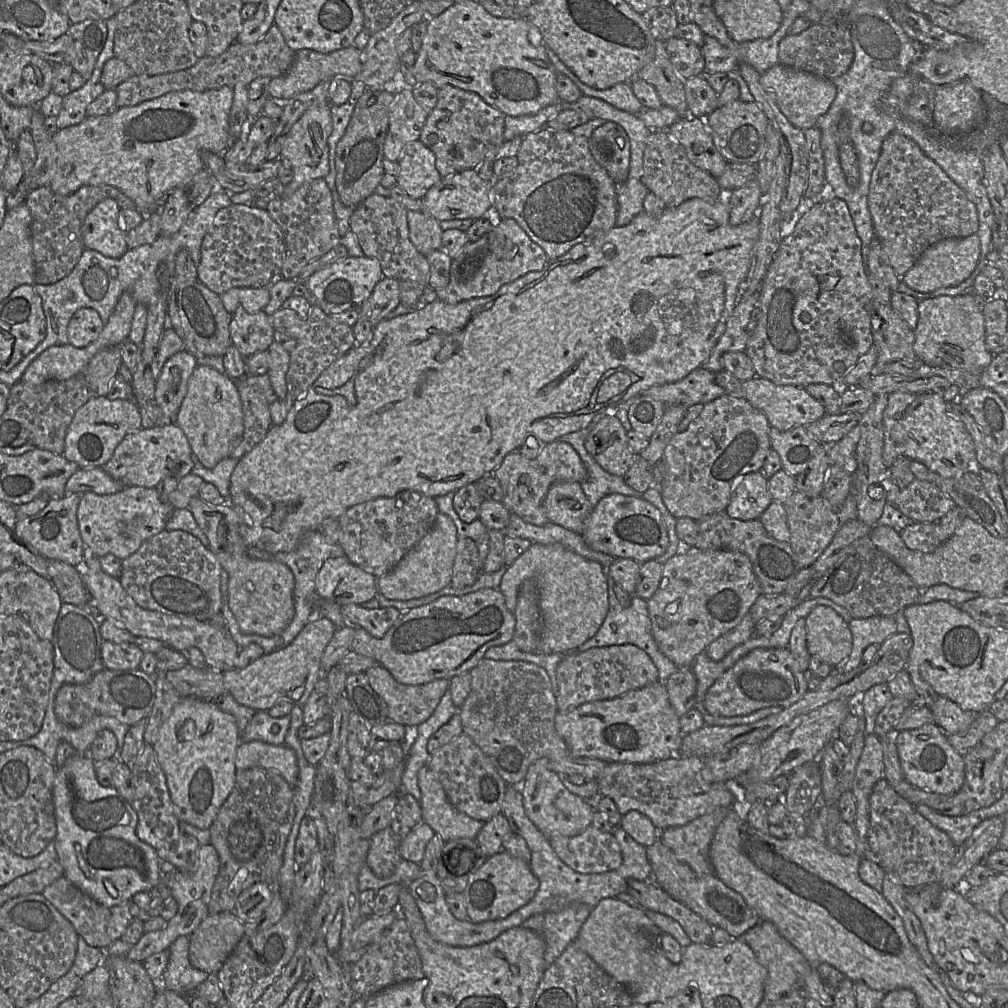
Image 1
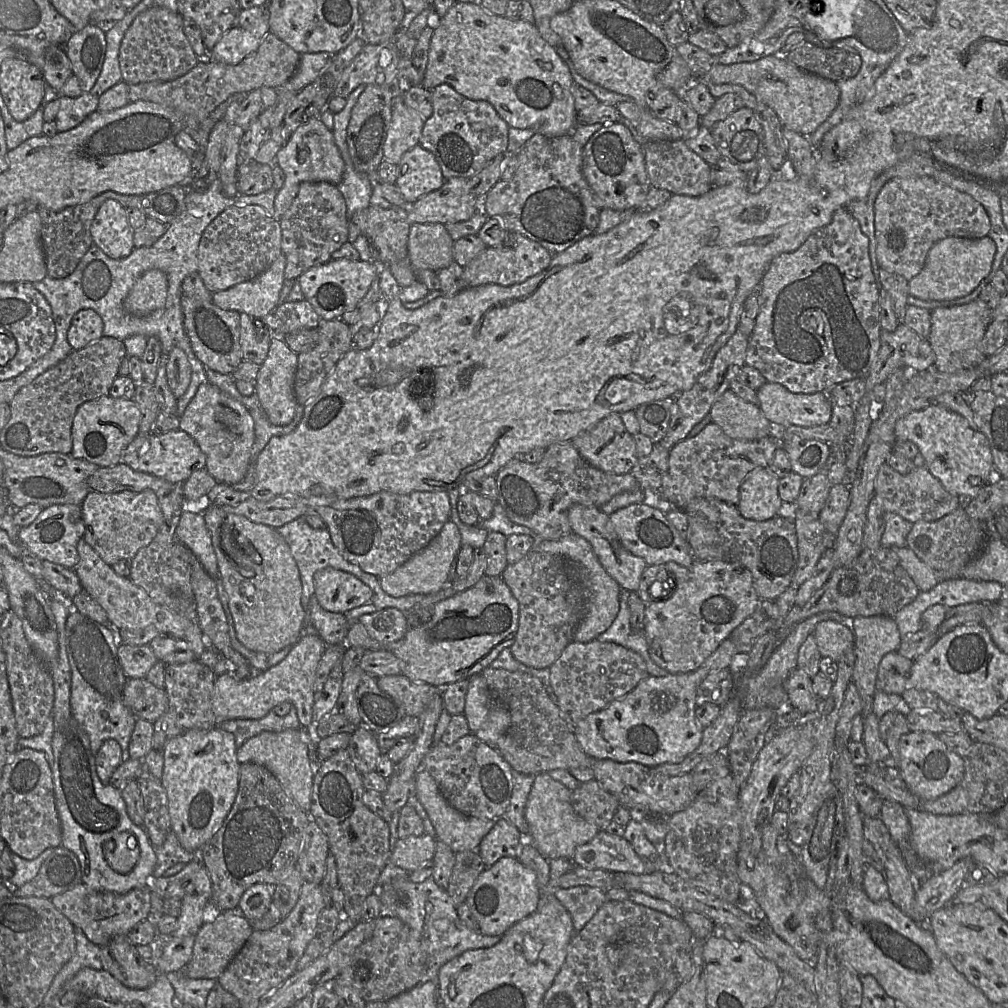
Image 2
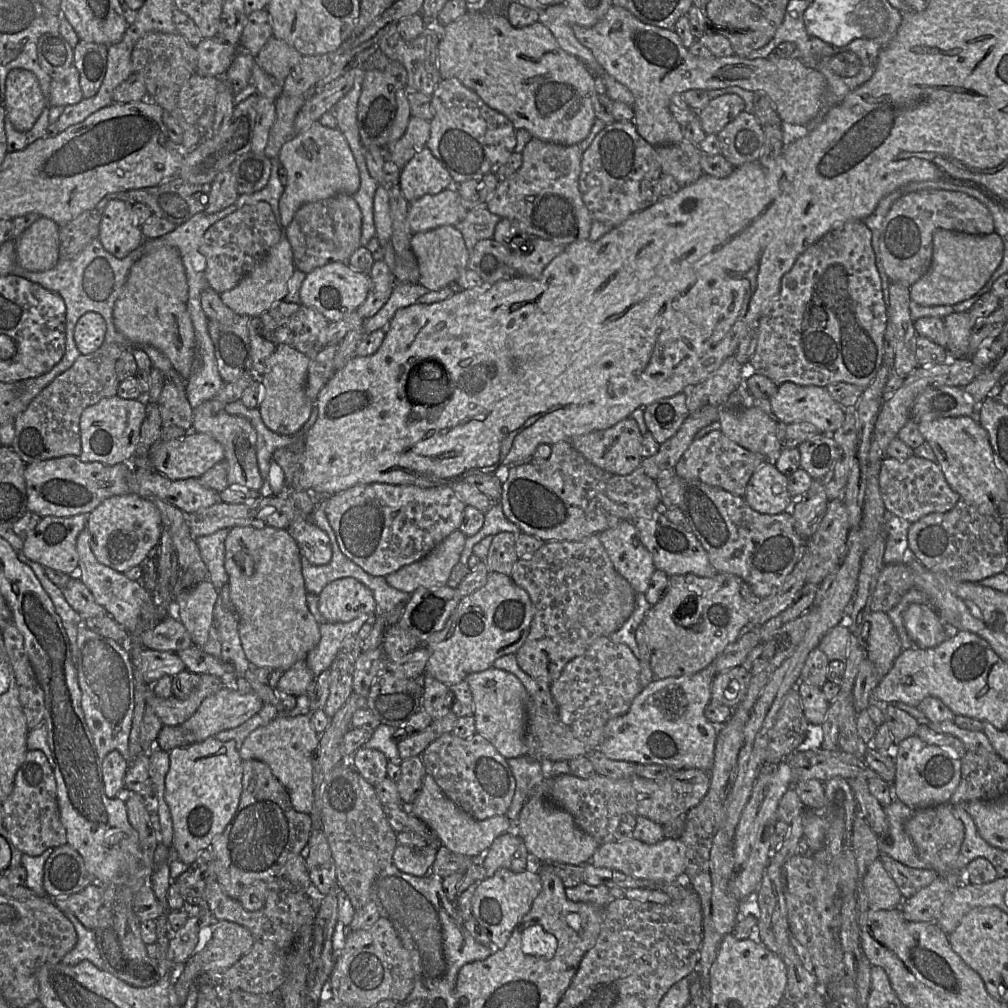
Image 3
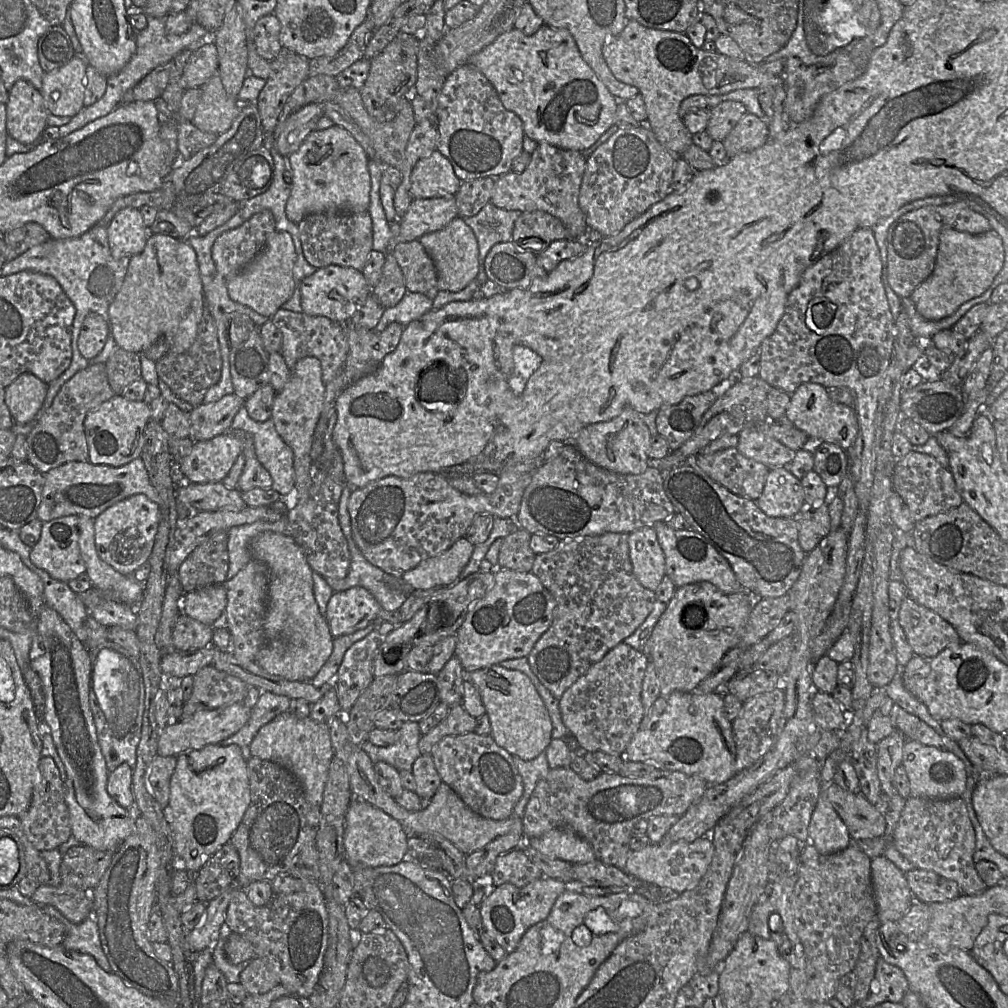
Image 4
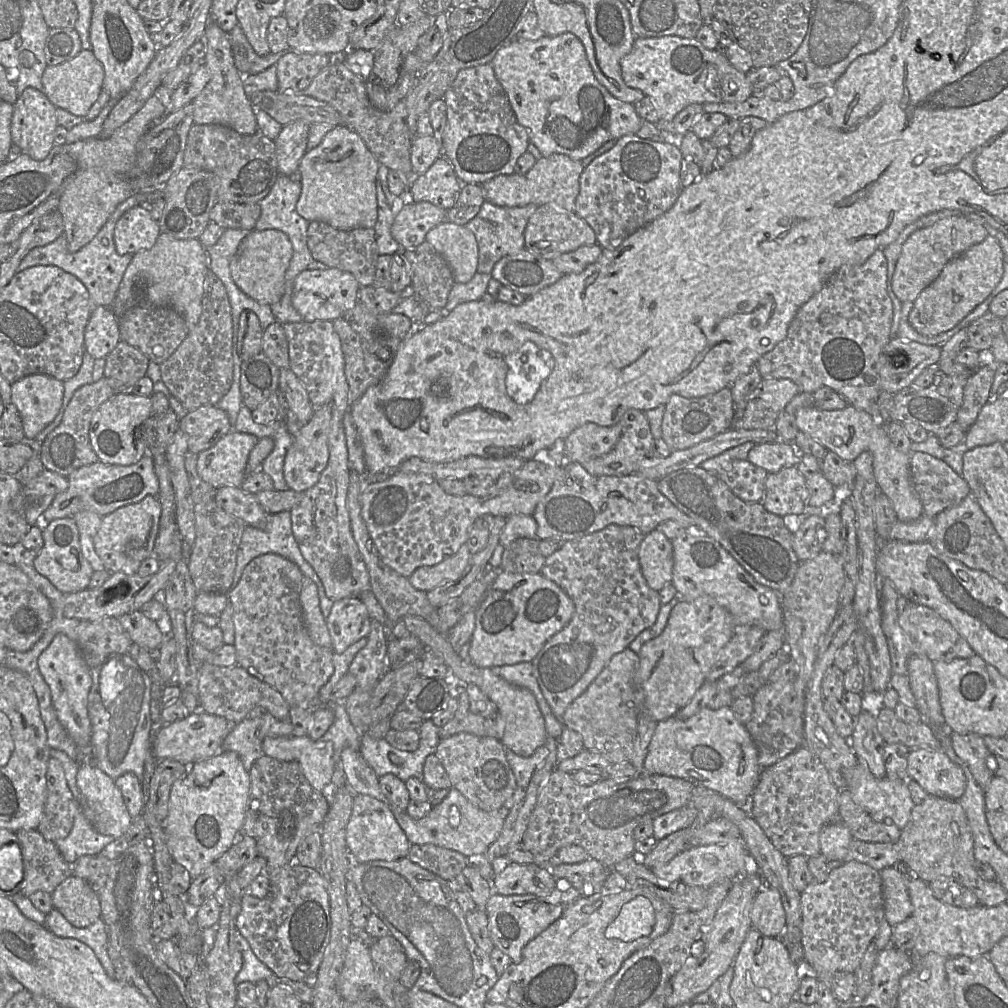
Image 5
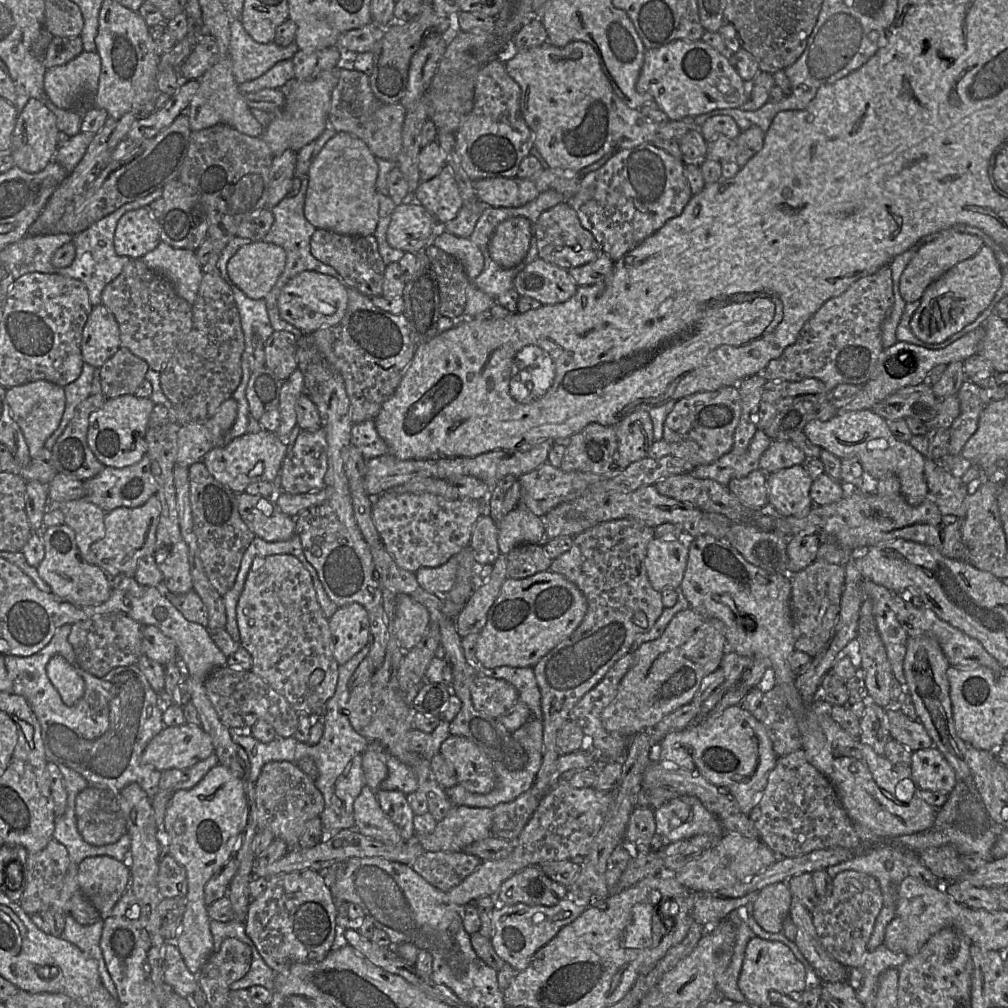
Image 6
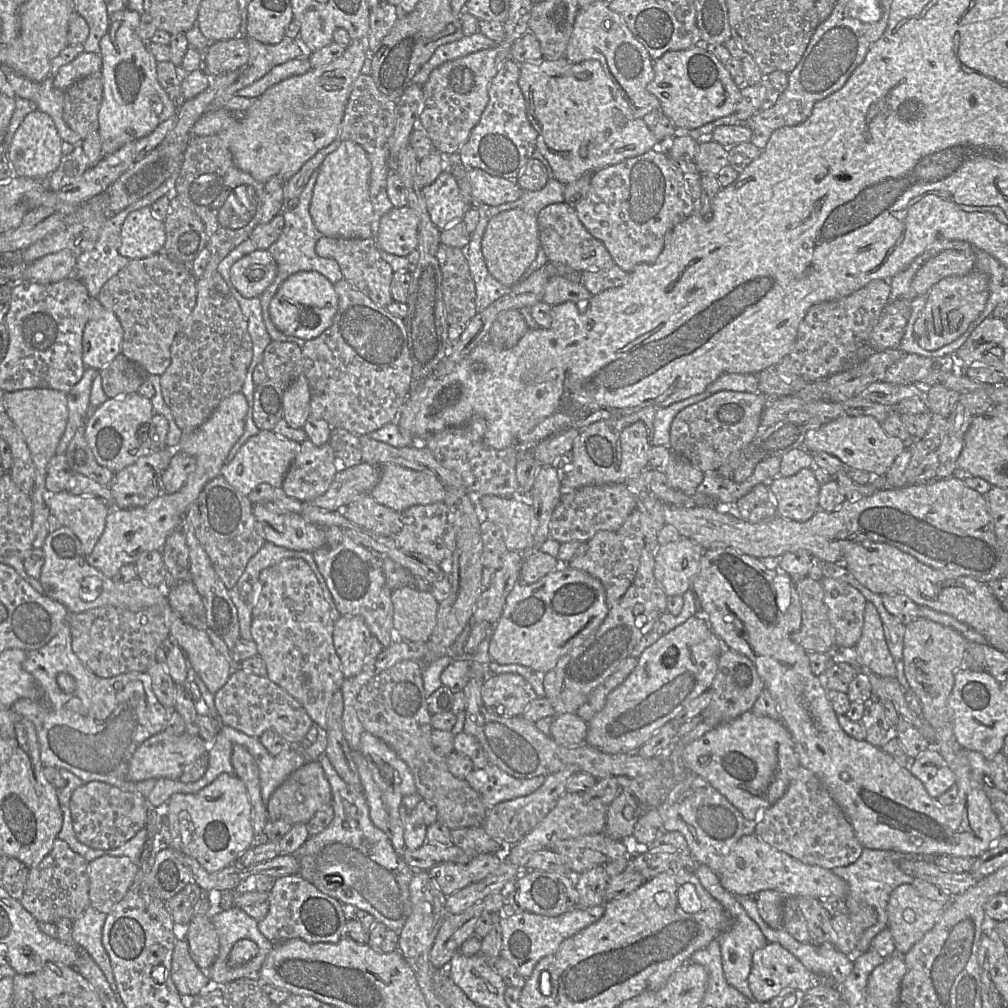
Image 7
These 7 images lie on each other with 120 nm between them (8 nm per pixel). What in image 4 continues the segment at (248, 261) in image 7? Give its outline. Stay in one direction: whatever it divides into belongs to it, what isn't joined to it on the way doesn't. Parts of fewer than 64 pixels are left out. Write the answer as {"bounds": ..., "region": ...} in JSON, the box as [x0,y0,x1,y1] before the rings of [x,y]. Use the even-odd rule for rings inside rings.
{"bounds":[227,231,296,318],"region":[[[275,231],[267,238],[255,258],[236,276],[227,281],[229,297],[262,316],[272,318],[293,294],[295,262],[296,250],[291,235],[286,231]]]}

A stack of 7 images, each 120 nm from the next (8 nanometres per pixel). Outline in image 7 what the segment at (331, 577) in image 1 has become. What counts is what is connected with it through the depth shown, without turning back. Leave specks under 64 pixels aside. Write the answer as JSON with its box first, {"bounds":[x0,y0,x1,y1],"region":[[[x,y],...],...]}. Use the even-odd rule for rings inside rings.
{"bounds":[333,615,372,678],"region":[[[341,615],[335,622],[333,645],[341,661],[344,678],[361,672],[371,643],[372,634],[362,617]]]}

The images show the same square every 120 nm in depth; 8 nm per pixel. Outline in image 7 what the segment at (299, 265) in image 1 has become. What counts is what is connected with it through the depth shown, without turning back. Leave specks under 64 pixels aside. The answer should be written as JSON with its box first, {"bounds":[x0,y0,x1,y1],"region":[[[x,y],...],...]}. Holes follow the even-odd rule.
{"bounds":[315,236,394,309],"region":[[[322,236],[315,245],[315,252],[322,258],[335,260],[344,279],[366,294],[378,306],[386,309],[394,301],[390,290],[394,271],[381,257],[377,242],[373,238],[345,239]]]}

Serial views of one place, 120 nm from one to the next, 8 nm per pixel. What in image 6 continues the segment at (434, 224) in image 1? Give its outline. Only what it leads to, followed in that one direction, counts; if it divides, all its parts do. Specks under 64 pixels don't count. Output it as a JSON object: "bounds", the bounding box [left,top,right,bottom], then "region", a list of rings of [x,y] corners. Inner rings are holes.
{"bounds":[432,227,484,281],"region":[[[442,227],[435,232],[432,245],[456,258],[463,266],[470,281],[481,273],[484,265],[483,255],[469,238],[457,237],[446,232]]]}

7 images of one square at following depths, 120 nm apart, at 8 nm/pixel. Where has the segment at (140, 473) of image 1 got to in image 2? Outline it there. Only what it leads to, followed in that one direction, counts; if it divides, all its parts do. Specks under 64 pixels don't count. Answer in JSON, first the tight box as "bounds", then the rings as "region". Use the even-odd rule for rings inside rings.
{"bounds":[121,429,206,484],"region":[[[179,429],[165,434],[138,434],[123,451],[121,463],[173,484],[182,484],[193,472],[205,468],[206,455],[188,433]]]}

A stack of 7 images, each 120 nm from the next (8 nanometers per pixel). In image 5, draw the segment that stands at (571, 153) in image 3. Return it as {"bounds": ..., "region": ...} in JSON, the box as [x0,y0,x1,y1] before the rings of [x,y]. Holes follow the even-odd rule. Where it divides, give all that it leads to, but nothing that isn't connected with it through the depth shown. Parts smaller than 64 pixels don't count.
{"bounds":[482,154,584,212],"region":[[[552,154],[550,156],[543,156],[536,161],[534,166],[523,175],[499,175],[482,184],[485,199],[490,203],[500,207],[524,207],[529,204],[537,206],[553,205],[557,208],[567,212],[575,212],[575,202],[579,193],[580,183],[579,179],[584,170],[581,161],[573,160],[563,154]]]}

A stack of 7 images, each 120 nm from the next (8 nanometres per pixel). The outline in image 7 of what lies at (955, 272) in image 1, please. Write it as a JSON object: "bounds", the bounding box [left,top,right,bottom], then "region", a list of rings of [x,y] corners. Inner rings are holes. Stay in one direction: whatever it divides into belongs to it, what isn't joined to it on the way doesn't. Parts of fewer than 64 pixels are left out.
{"bounds":[914,268,989,351],"region":[[[975,268],[964,276],[941,279],[926,295],[926,304],[914,323],[916,342],[928,351],[937,350],[953,342],[979,317],[989,294],[989,276]]]}

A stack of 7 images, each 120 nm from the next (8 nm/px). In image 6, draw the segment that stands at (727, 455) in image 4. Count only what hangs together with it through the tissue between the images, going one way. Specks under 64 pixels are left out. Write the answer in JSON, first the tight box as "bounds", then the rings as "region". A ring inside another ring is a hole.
{"bounds":[727,470,768,510],"region":[[[754,470],[743,478],[732,479],[727,488],[746,507],[754,510],[768,509],[767,474]]]}

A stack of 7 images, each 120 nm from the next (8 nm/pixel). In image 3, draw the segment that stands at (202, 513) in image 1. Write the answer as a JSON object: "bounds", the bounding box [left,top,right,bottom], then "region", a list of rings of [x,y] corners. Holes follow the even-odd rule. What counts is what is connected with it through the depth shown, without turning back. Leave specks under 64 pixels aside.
{"bounds":[224,527,321,672],"region":[[[274,527],[231,528],[225,540],[224,567],[228,574],[230,601],[238,619],[239,637],[250,663],[284,672],[296,662],[305,660],[320,641],[321,635],[319,623],[307,606],[300,550],[289,532]]]}

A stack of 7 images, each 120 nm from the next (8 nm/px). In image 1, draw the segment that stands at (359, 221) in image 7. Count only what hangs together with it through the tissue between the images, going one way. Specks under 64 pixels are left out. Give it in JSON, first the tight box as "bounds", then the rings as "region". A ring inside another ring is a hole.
{"bounds":[280,106,332,197],"region":[[[329,106],[312,107],[295,122],[288,133],[280,152],[280,158],[289,163],[294,176],[292,181],[285,185],[281,197],[291,196],[304,183],[316,178],[325,178],[329,173],[329,157],[327,139],[332,130],[332,118]]]}

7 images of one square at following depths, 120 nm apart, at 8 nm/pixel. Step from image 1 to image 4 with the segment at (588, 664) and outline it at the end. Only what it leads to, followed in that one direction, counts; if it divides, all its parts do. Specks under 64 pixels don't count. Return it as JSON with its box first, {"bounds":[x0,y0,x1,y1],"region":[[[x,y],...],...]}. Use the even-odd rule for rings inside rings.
{"bounds":[559,642,647,755],"region":[[[621,642],[563,693],[559,700],[562,720],[577,739],[580,753],[603,751],[624,755],[644,717],[641,691],[647,662],[643,652]]]}

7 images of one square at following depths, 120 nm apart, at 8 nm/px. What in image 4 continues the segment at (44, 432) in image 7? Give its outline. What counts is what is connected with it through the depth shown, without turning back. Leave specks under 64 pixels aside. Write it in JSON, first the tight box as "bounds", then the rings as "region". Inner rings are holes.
{"bounds":[5,373,48,424],"region":[[[31,373],[19,375],[5,388],[5,403],[15,423],[26,424],[35,418],[41,409],[48,384]]]}

